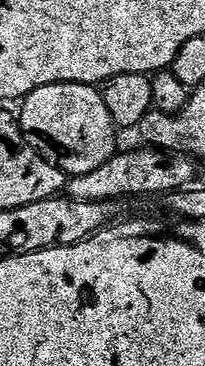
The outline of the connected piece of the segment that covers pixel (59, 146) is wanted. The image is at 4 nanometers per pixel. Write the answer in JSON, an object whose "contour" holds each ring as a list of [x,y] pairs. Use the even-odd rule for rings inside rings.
{"contour":[[[53,83],[36,89],[31,95],[21,100],[22,112],[17,112],[18,126],[22,128],[22,136],[42,154],[49,163],[55,163],[67,176],[92,173],[108,162],[116,154],[114,147],[114,131],[116,124],[112,121],[112,113],[108,113],[108,105],[104,105],[104,97],[97,86],[89,83]]]}

